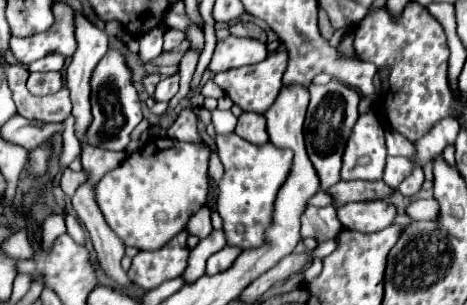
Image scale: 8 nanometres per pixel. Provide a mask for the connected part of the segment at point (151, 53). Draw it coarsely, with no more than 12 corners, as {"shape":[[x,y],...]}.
{"shape":[[162,27],[138,37],[140,57],[152,61],[162,51]]}

